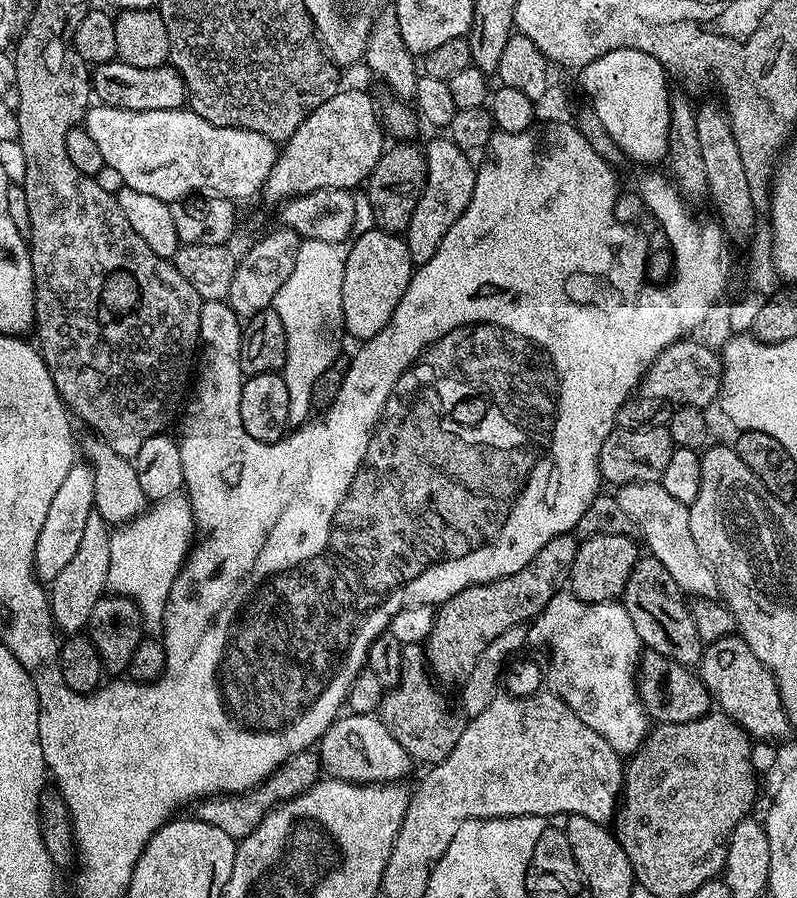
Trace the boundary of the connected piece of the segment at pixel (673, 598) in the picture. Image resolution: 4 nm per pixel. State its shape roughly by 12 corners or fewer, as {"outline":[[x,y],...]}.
{"outline":[[641,555],[622,603],[641,645],[699,665],[689,601],[658,558]]}

